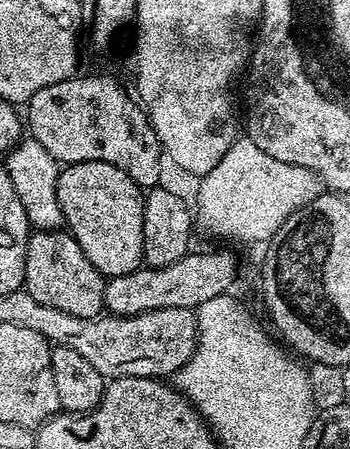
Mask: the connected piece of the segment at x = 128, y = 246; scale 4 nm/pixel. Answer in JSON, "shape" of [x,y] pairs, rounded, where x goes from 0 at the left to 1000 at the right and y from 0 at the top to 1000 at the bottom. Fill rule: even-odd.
{"shape":[[[211,361],[186,367],[163,392],[163,445],[183,477],[191,519],[246,561],[246,579],[269,588],[269,597],[309,619],[360,615],[371,606],[403,599],[409,566],[409,468],[411,439],[403,416],[349,374],[311,361]]]}

